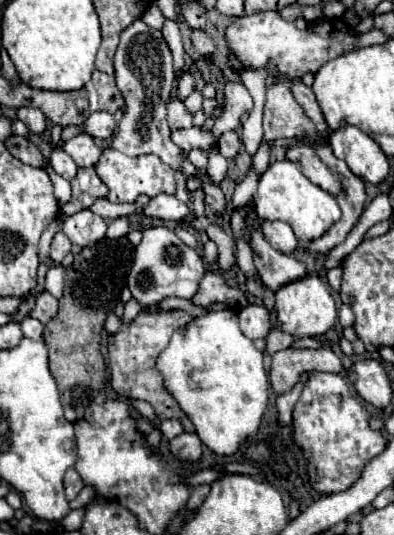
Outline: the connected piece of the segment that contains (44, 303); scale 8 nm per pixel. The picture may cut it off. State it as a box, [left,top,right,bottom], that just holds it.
[27,292,57,324]

